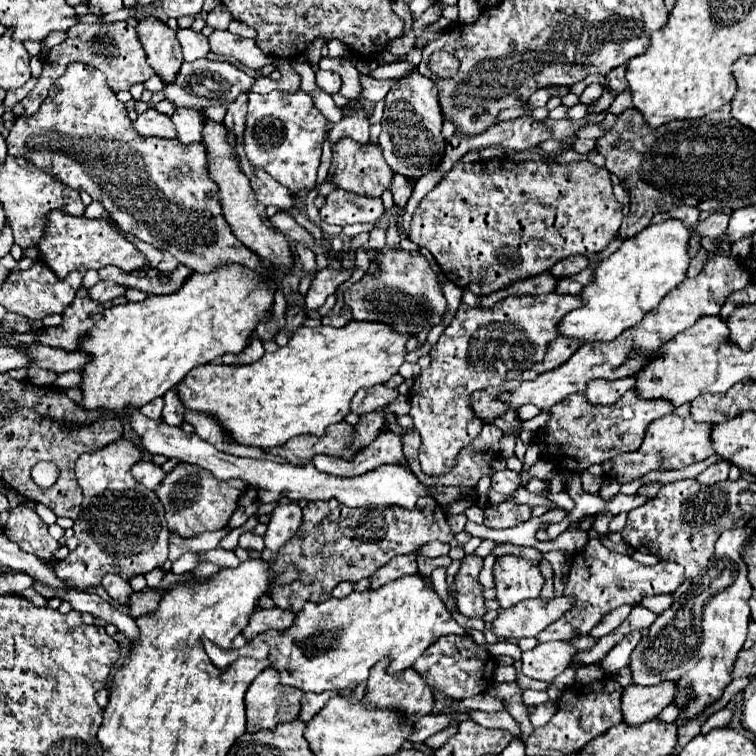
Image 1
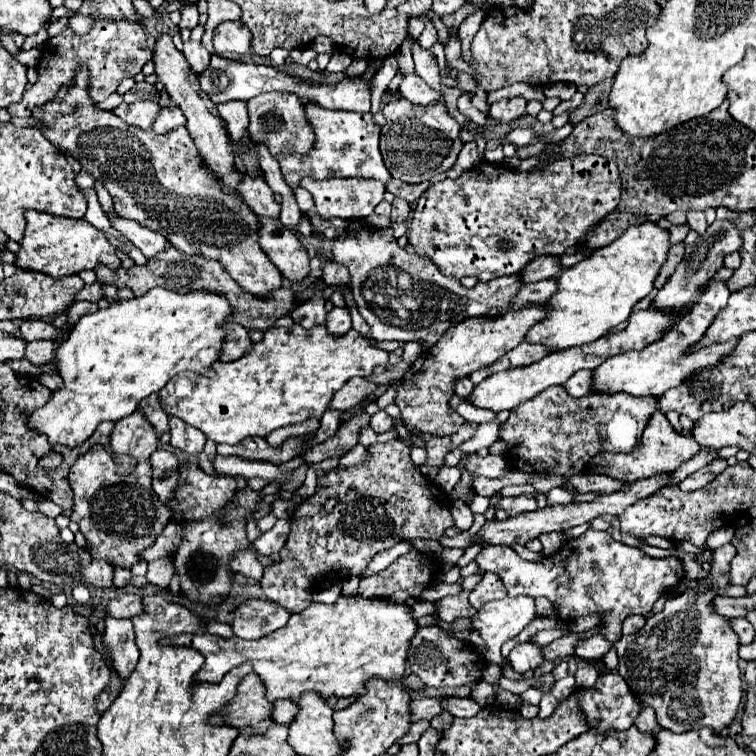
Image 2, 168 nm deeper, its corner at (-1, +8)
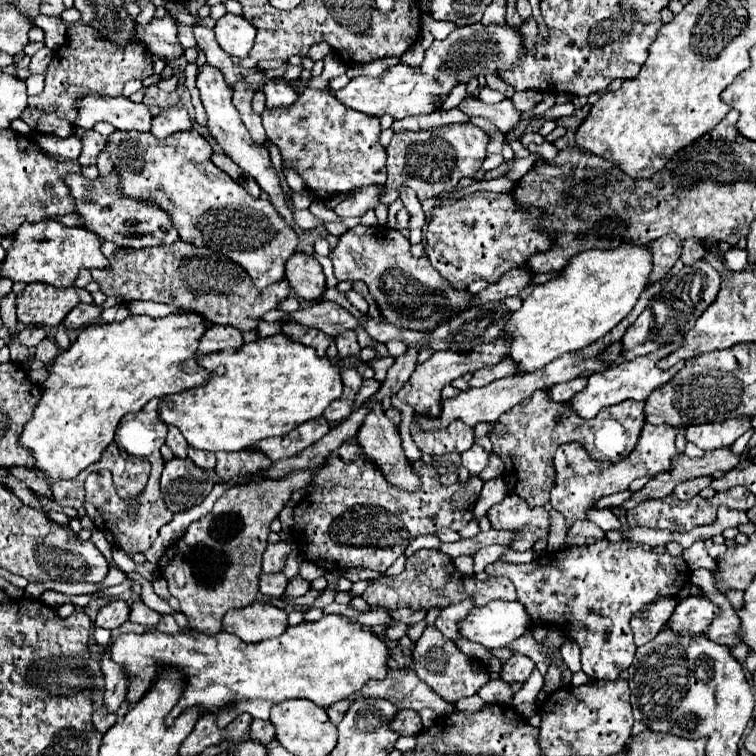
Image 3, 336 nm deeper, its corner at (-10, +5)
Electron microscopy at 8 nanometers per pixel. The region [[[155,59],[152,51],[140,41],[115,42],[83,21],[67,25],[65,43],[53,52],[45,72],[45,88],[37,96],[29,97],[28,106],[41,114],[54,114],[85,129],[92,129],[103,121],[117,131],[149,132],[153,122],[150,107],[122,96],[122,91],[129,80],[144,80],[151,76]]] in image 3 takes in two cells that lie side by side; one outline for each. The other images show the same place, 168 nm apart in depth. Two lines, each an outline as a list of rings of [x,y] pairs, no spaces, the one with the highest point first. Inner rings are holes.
[[[83,21],[67,25],[65,43],[53,52],[50,66],[45,72],[45,88],[37,96],[29,97],[28,106],[41,114],[54,114],[75,125],[79,115],[77,103],[81,98],[90,94],[122,96],[126,82],[144,80],[152,75],[155,59],[152,51],[140,41],[125,44],[115,42],[92,26],[83,24]]]
[[[90,94],[81,98],[77,103],[78,119],[76,126],[92,129],[98,122],[108,122],[117,131],[137,130],[139,132],[149,132],[152,129],[153,116],[150,107],[143,102],[133,102],[129,97],[107,97],[106,95]]]

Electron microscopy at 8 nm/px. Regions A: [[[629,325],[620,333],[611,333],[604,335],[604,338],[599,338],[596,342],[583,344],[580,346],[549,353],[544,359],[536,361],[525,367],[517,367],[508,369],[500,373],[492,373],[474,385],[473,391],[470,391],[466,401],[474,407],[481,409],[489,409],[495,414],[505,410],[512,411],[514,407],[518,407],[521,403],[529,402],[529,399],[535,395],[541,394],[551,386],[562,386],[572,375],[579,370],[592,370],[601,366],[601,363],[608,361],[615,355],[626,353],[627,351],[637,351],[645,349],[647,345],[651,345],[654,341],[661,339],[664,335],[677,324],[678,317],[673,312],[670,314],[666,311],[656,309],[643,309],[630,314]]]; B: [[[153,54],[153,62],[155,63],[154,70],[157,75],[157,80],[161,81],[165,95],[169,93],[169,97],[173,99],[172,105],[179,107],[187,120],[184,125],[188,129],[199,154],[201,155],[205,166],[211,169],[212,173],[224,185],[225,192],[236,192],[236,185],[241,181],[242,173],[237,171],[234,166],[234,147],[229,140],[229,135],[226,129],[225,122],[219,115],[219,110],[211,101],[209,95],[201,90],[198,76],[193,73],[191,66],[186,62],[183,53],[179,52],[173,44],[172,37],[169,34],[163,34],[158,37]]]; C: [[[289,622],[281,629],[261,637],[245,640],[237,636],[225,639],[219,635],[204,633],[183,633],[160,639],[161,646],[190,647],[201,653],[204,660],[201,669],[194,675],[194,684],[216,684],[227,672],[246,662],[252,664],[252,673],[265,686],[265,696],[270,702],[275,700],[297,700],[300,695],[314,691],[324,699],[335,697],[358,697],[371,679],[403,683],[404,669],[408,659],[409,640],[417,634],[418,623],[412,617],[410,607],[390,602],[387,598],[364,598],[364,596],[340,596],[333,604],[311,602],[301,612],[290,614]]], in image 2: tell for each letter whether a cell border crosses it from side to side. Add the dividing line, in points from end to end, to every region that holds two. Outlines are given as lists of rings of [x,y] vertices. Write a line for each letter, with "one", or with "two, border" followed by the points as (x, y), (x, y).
A: one
B: one
C: one

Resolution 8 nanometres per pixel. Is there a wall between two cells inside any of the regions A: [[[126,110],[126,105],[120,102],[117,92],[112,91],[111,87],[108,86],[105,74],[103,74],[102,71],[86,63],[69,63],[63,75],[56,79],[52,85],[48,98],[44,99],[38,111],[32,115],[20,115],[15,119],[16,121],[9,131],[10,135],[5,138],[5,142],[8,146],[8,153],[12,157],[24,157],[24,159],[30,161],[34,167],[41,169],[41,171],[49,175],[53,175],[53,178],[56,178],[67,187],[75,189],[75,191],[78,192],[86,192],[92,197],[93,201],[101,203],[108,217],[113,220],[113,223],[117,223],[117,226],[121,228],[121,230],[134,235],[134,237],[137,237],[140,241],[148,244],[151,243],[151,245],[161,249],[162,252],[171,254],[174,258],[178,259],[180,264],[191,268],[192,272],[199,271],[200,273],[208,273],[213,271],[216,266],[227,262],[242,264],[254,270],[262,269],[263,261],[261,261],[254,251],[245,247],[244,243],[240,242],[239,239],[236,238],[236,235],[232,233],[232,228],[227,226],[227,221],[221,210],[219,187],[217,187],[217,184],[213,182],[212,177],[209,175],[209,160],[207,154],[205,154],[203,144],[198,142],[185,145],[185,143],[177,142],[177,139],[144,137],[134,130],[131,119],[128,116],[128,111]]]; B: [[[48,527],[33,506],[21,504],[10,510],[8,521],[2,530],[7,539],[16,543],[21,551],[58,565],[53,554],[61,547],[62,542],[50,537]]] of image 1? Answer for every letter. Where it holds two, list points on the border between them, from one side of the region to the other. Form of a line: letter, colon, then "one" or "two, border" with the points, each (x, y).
A: one
B: one

